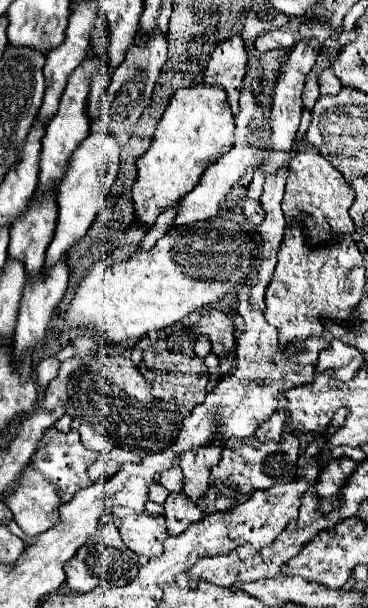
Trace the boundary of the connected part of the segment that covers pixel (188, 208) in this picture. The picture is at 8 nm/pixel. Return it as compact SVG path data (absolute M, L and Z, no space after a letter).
M247 104L235 116L235 146L225 156L221 156L213 166L209 166L197 188L193 188L179 202L179 212L173 220L175 226L215 218L219 212L219 202L231 192L231 186L247 172L249 164L253 164L253 158L265 158L265 146L269 146L269 106L263 108L257 104Z

